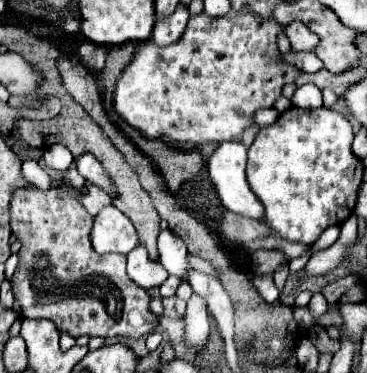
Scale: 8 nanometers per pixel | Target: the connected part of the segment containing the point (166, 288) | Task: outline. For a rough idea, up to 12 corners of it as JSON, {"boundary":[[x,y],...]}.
{"boundary":[[168,276],[160,286],[164,298],[174,296],[186,278]]}

